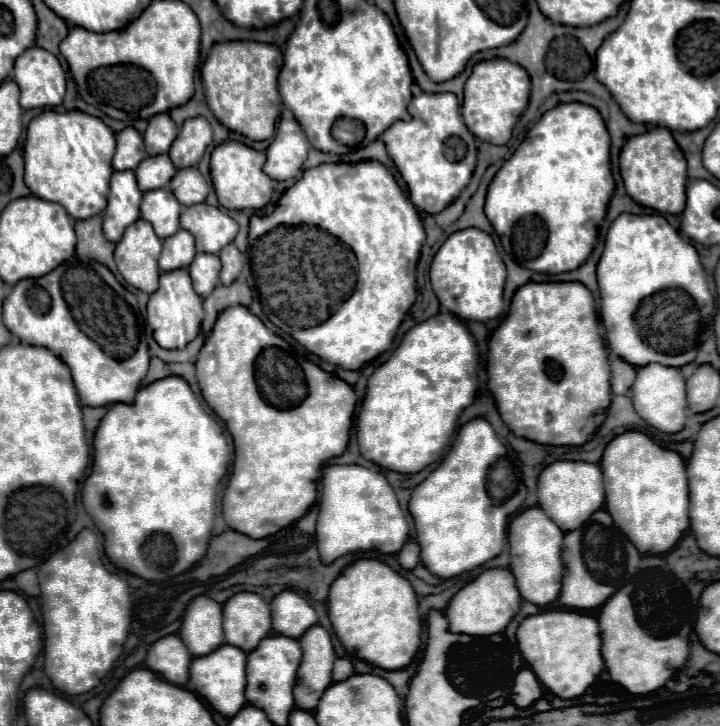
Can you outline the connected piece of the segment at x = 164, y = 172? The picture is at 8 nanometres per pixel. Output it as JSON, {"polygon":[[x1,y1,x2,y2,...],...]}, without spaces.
{"polygon":[[164,155,164,157,146,157,136,169,136,179,138,179,140,191,164,189,174,175,176,175,176,167,172,165,168,155]]}

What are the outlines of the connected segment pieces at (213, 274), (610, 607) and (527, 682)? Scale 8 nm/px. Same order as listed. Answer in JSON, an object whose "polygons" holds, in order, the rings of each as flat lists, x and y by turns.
{"polygons":[[[198,253,196,261,192,261,190,265,190,277,194,283,194,289,200,297,208,297,214,287,220,283,218,275,220,275,220,259,218,255,210,255,210,253]],[[616,591,604,605,598,617,602,633,602,657,610,679,622,683,634,695,646,695,660,689,688,659,688,643,680,637,656,639,648,635,636,621,632,599,624,591]],[[522,669,516,675,514,681,514,693,512,693,512,703,520,709,530,707,542,697,542,685,536,681,536,675,530,669]]]}

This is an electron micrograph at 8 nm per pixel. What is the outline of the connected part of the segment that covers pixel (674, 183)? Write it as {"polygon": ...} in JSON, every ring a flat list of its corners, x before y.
{"polygon":[[654,127,644,135,630,137,620,153,620,173,626,185,626,193,636,203,668,215,680,215,684,211,687,161,668,129]]}

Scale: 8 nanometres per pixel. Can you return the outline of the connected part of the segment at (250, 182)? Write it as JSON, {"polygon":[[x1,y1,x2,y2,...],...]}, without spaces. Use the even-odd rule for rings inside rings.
{"polygon":[[226,141,212,151,210,175,212,175,212,183,214,183,214,189,216,189,216,195,218,195,218,201,222,207,238,209,238,211,242,211,242,209,258,211,270,203,272,179,268,175,264,175,264,171,262,171,264,161,266,161,264,153,254,151,238,141]]}

